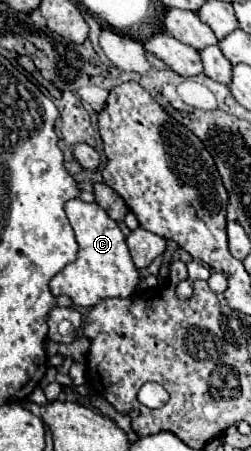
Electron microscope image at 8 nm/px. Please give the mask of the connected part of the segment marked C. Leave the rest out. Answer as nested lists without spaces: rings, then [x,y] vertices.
[[[79,198],[69,200],[65,204],[67,218],[75,230],[79,242],[77,260],[67,264],[49,284],[55,296],[65,294],[73,300],[75,306],[95,306],[105,298],[127,298],[131,296],[138,283],[138,271],[133,264],[125,236],[115,220],[107,216],[107,212],[99,204],[87,204]]]

